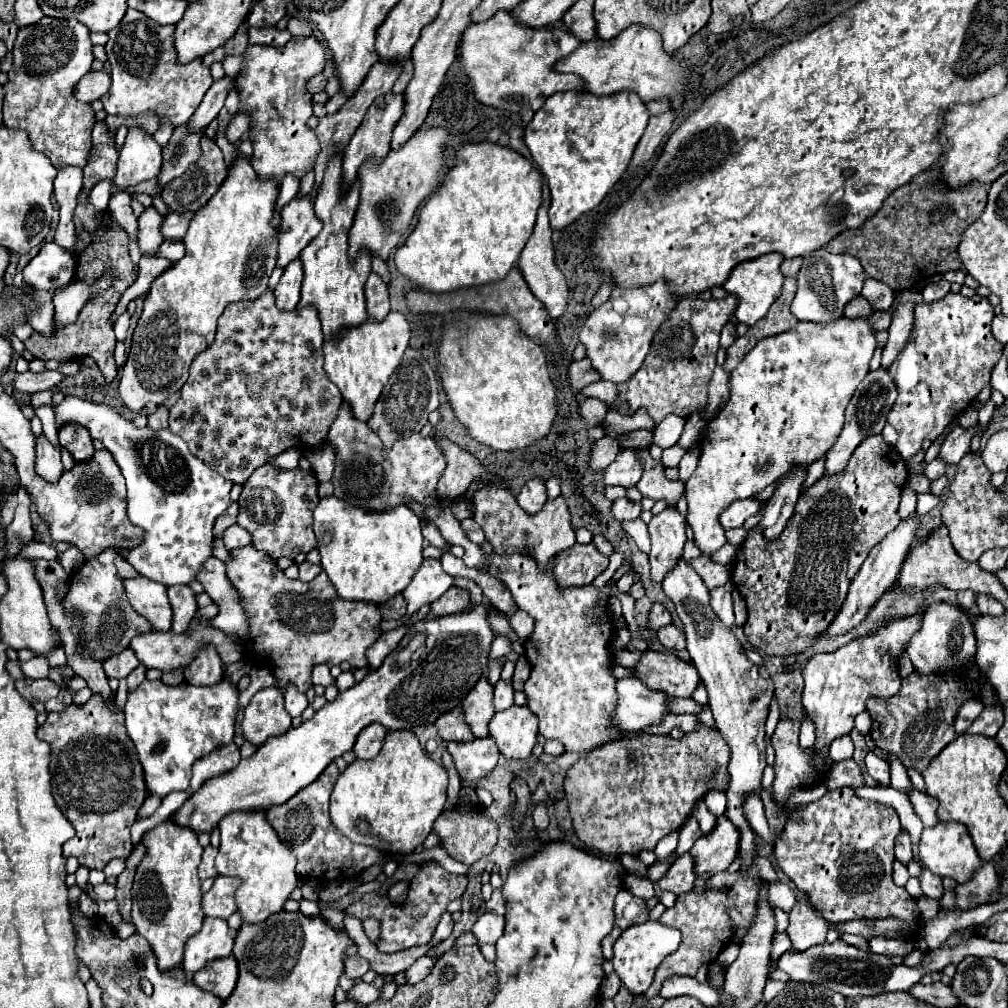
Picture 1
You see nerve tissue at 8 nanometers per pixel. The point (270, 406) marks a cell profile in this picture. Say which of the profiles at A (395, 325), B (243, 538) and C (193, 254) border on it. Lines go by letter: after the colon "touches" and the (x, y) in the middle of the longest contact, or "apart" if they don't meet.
A: touches (326, 372)
B: apart
C: touches (215, 331)

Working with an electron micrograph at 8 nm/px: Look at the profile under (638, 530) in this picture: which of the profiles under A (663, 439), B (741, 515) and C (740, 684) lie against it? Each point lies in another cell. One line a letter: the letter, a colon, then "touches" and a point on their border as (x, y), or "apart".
A: apart
B: apart
C: apart

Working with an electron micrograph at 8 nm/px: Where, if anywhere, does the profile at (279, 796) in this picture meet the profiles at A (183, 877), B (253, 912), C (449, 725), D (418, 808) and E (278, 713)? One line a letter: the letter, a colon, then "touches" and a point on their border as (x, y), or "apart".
A: touches (183, 825)
B: touches (240, 810)
C: touches (446, 711)
D: touches (400, 729)
E: touches (274, 735)

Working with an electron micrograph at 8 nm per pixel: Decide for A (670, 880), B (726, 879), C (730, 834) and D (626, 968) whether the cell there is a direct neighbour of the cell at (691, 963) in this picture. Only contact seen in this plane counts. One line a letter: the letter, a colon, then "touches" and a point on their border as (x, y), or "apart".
A: touches (691, 889)
B: touches (714, 887)
C: touches (705, 873)
D: touches (668, 954)

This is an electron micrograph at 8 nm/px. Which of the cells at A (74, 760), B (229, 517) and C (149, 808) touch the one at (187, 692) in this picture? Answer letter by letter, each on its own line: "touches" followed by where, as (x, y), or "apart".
A: touches (137, 753)
B: apart
C: touches (156, 795)

